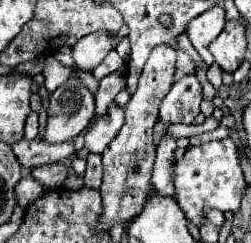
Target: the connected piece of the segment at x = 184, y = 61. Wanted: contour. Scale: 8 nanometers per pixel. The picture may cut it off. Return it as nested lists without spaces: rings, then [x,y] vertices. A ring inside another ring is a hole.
[[[178,50],[178,66],[176,68],[178,68],[178,78],[182,78],[184,74],[190,74],[190,72],[196,70],[194,62],[184,52],[180,52],[180,50]]]

